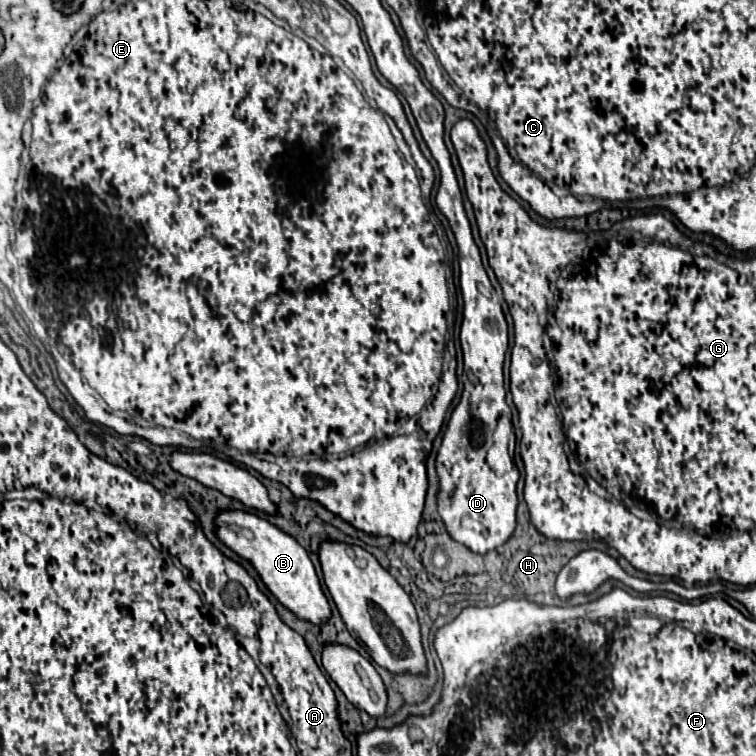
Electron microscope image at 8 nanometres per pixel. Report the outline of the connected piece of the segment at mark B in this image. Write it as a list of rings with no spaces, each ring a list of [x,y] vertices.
[[[222,511],[216,517],[218,525],[218,537],[240,557],[248,559],[256,571],[260,573],[264,585],[270,589],[270,593],[298,619],[310,621],[314,625],[324,625],[332,617],[330,603],[320,587],[316,569],[304,551],[304,547],[298,545],[296,539],[268,523],[266,519],[246,513],[246,511]]]

